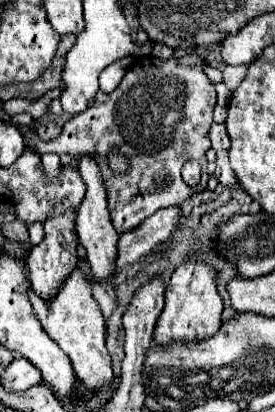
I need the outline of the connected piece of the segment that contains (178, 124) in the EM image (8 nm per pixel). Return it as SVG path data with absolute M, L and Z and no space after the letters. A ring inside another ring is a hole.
M153 56L137 58L133 62L133 66L129 68L129 72L125 74L125 78L121 80L119 88L113 90L111 94L97 92L95 106L73 116L63 126L63 132L61 132L59 138L43 142L27 126L21 126L19 130L25 138L27 148L33 148L39 154L55 152L59 156L69 154L69 156L75 156L75 158L79 158L79 156L95 158L99 168L101 168L101 178L103 178L105 190L107 190L107 206L109 206L109 212L111 212L113 226L119 234L129 232L129 230L137 228L145 218L155 214L157 210L173 206L173 204L181 204L193 192L197 192L197 188L187 186L181 178L181 168L187 160L199 160L201 162L203 182L199 184L199 190L203 190L207 186L205 152L211 148L209 128L211 128L211 122L213 122L213 108L217 104L217 94L215 94L213 84L209 82L209 78L203 74L203 66L205 66L205 60L199 58L199 56L183 56L181 60L171 58L171 60L165 60L165 62L159 60L159 58L153 58ZM111 146L117 146L131 160L131 168L121 176L117 176L109 170L105 154L111 150Z

